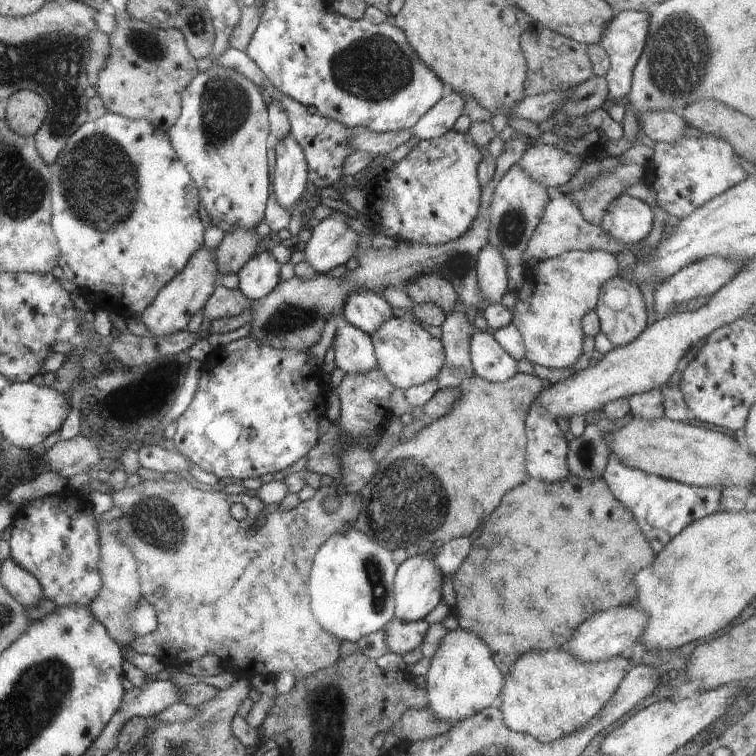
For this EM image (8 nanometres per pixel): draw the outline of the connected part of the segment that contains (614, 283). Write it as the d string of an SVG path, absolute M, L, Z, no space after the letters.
M619 274L607 280L600 289L598 302L595 308L603 332L616 347L623 347L631 343L648 326L647 308L641 288L633 285L628 278Z

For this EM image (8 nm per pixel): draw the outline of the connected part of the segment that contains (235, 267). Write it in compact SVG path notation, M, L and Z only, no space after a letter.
M229 229L215 248L219 278L230 272L236 274L255 254L262 240L254 229Z

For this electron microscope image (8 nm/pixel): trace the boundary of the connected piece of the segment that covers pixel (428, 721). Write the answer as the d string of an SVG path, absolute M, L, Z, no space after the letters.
M428 706L419 709L406 709L401 720L402 738L408 742L440 736L452 727L450 722L436 717Z

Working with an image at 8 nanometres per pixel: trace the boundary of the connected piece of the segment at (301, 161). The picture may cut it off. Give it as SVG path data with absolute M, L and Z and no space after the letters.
M288 133L274 142L276 165L273 171L272 192L277 202L287 210L298 202L308 187L308 163L298 141Z

